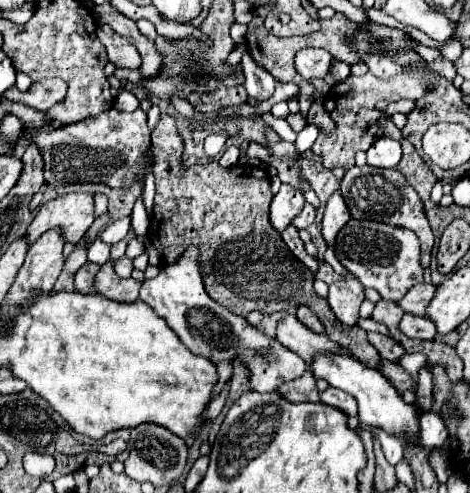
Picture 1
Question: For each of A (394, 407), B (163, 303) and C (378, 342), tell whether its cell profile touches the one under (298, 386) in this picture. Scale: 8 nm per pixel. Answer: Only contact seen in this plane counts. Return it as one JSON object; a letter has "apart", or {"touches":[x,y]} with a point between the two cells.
{"A":{"touches":[312,373]},"B":{"touches":[292,379]},"C":"apart"}

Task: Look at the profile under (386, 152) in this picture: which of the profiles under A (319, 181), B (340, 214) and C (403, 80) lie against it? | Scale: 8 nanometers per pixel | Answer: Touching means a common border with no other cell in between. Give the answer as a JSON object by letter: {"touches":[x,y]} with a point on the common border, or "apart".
{"A":"apart","B":"apart","C":{"touches":[373,142]}}

